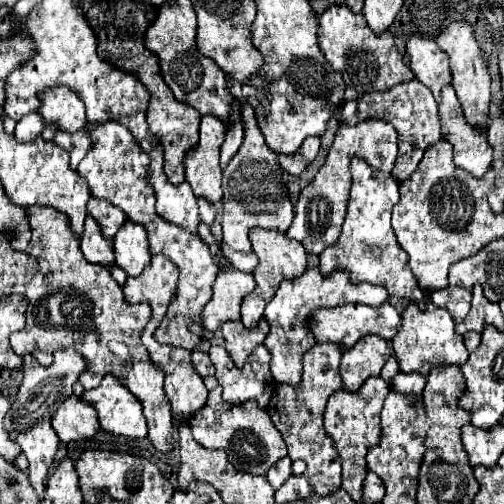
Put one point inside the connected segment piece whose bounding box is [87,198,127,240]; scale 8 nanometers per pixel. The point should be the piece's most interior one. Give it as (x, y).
(110, 219)

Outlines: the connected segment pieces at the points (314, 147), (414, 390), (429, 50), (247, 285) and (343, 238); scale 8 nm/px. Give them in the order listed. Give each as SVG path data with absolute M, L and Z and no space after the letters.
M317 136L305 138L305 142L301 144L301 150L297 150L299 158L305 158L307 164L317 156L317 152L319 152L319 138Z
M397 372L397 376L391 382L391 390L393 392L401 392L401 394L411 394L411 396L421 396L425 388L425 378L419 374L405 374L405 372Z
M409 36L407 54L409 54L409 68L413 70L415 78L421 80L439 102L441 88L451 82L447 54L429 36Z
M237 268L221 270L213 284L213 296L205 304L201 314L201 326L205 330L217 330L225 320L239 320L239 306L245 294L255 288L253 274L241 272Z
M353 158L351 162L351 196L347 206L347 216L341 228L339 240L325 248L319 256L321 274L331 274L335 270L349 270L353 282L371 282L381 284L389 290L391 296L407 298L425 308L423 290L417 286L413 272L409 270L409 256L399 246L391 230L391 210L399 202L399 184L391 174L373 170L363 158Z

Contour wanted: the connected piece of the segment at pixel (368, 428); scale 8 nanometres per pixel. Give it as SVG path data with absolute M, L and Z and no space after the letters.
M369 378L369 382L363 382L361 390L347 392L339 390L335 392L325 408L325 430L331 436L335 450L343 464L343 488L351 494L355 502L361 502L361 486L363 478L367 474L367 462L365 454L369 446L379 444L381 440L381 428L379 428L379 412L383 408L383 400L389 394L389 384L383 378Z

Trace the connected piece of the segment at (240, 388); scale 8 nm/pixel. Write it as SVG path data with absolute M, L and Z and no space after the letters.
M211 346L209 350L211 362L215 366L215 378L219 380L219 384L223 386L223 400L231 402L231 404L241 404L245 400L257 400L257 404L261 408L267 406L275 386L273 386L273 378L269 378L269 348L267 346L257 346L251 356L247 358L243 368L237 368L233 364L233 360L229 358L229 352L223 346Z

